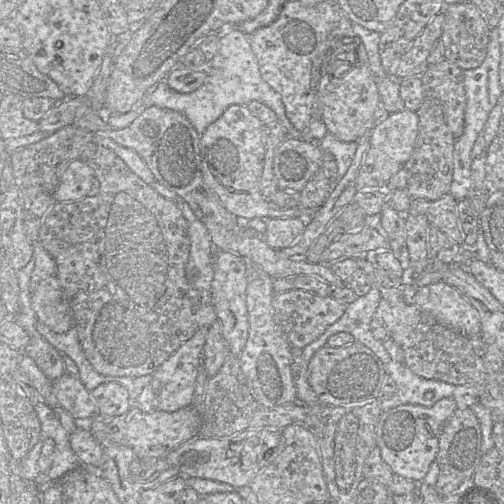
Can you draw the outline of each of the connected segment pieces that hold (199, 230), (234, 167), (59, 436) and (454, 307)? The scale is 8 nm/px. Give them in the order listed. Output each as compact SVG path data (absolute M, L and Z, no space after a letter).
M160 192L158 193L161 194L163 197L167 198L168 200L174 202L182 211L185 219L188 221L190 254L186 265L186 276L190 284L193 285L195 288L200 289L202 291L209 291L211 287L211 281L213 278L213 258L215 252L217 251L217 248L214 247L205 225L200 220L197 219L196 215L194 214L194 212L191 210L190 206L184 199L176 196L176 200L174 200L163 195Z
M234 104L228 107L225 112L213 123L211 123L203 132L200 133L200 151L201 151L201 163L200 167L203 173L203 178L205 184L214 192L219 200L219 202L236 217L246 218L249 220L255 218L261 219L272 219L284 216L284 210L288 208L280 208L277 205L271 203L267 197L262 194L261 191L261 179L264 167L264 159L266 154L266 134L265 134L265 124L256 117L245 105Z
M40 402L36 407L36 413L41 425L40 438L39 442L27 453L21 463L21 478L43 486L63 479L74 470L93 467L81 462L73 454L69 445L68 432L50 407L44 402Z
M444 281L418 288L414 302L444 326L465 336L479 336L478 311L456 288Z

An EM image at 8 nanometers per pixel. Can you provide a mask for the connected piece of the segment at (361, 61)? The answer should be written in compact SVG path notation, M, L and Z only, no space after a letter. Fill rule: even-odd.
M359 38L342 42L341 48L331 47L332 52L326 51L321 63L322 76L317 89L317 117L323 121L328 133L344 142L358 142L367 138L371 129L387 115L380 104L380 95L376 77L368 69L368 56Z

